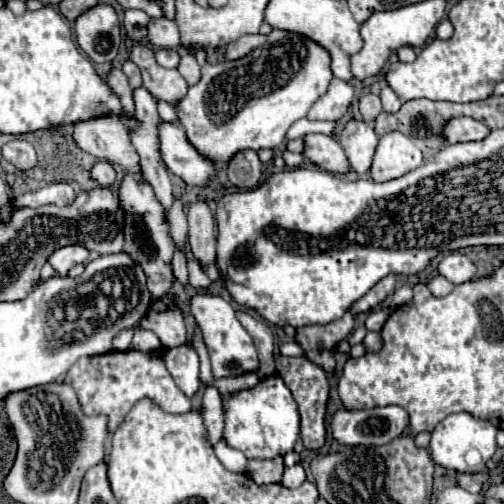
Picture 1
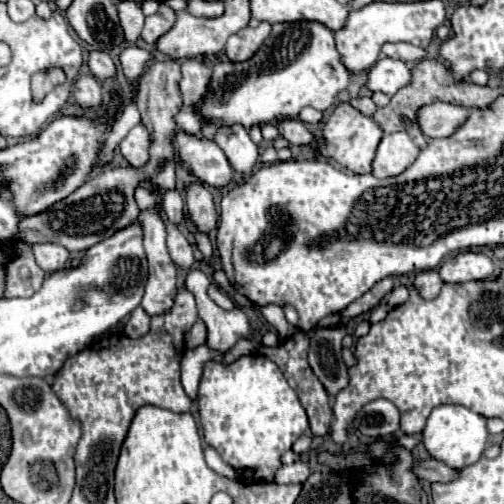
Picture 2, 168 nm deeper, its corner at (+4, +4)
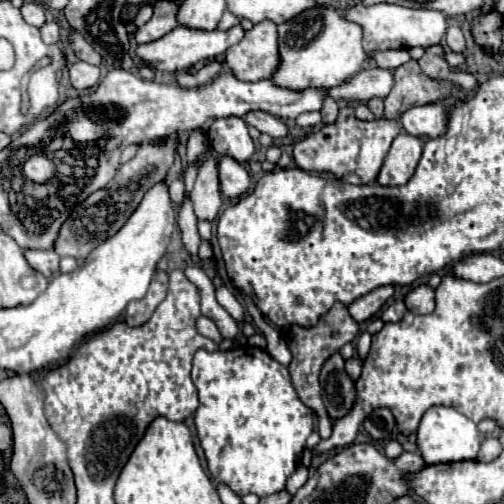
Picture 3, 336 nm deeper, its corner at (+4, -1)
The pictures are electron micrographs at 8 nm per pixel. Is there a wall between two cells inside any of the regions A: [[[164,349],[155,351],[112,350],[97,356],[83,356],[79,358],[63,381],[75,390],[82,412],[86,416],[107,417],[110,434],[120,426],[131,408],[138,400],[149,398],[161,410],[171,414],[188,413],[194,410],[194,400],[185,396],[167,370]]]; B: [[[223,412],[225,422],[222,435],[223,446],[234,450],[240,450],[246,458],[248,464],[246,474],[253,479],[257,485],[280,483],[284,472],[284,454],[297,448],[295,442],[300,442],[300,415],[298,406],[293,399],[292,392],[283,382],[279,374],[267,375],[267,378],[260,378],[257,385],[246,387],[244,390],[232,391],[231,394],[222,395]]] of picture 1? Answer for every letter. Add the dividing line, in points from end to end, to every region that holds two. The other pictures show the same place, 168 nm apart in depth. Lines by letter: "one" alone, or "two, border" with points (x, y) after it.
A: one
B: two, border (283, 457), (278, 455), (268, 459), (248, 459)

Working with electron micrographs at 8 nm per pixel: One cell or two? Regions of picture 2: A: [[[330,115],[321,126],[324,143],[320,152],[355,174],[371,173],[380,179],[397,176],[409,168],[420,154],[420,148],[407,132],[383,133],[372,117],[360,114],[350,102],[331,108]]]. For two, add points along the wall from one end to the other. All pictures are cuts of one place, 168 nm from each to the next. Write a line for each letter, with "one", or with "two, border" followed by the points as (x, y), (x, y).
A: two, border (384, 133), (377, 144), (371, 162), (371, 172)

